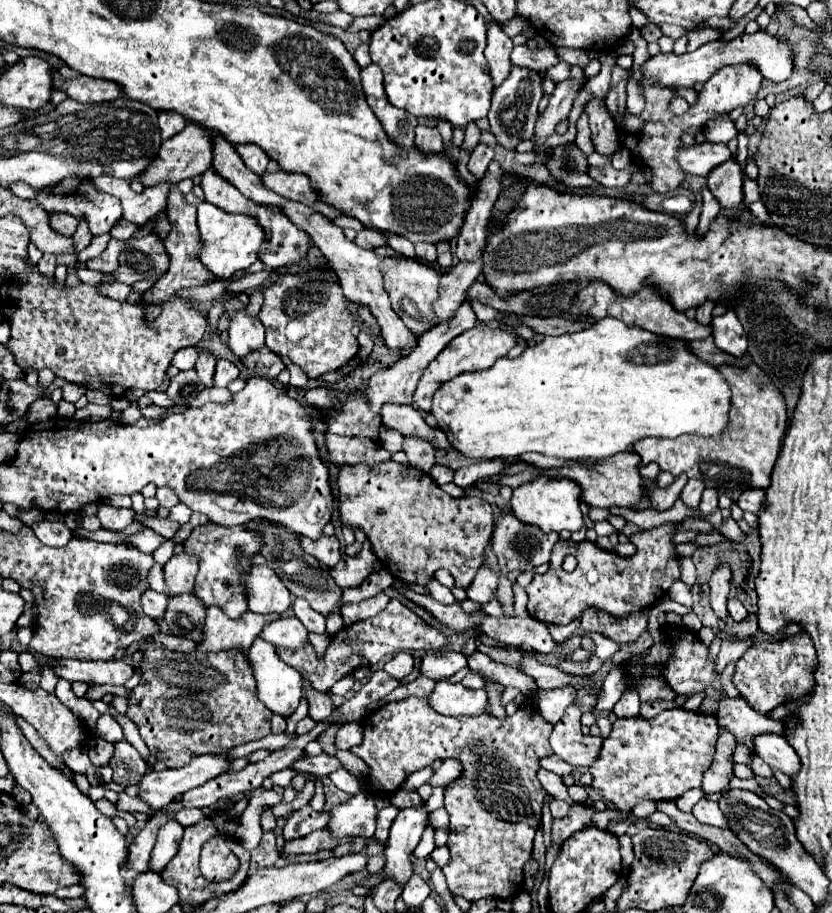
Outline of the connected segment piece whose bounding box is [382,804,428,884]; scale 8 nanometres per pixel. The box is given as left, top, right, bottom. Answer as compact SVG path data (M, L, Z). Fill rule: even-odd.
M424 804L402 808L390 826L390 836L386 844L386 866L384 876L398 880L402 884L412 876L412 850L418 846L422 832L428 824L428 810Z

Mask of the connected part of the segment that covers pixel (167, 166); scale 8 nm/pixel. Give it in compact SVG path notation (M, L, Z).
M186 124L186 128L164 140L160 146L160 152L156 156L156 160L152 160L148 164L148 168L136 178L138 182L142 182L142 186L156 186L160 182L170 182L170 184L178 184L184 178L194 178L204 174L212 164L212 138L210 138L210 130L208 128L200 128L200 124Z

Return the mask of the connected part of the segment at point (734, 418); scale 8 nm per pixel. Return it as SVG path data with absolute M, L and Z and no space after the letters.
M724 364L718 368L724 380L732 390L730 422L718 434L702 438L696 434L684 434L680 438L644 438L634 444L634 452L642 458L642 466L656 462L660 470L666 470L674 476L688 474L706 484L706 488L716 488L720 494L726 494L734 502L738 500L744 488L754 488L754 474L772 474L774 462L780 454L780 440L784 436L784 410L776 404L784 404L776 386L756 368L748 364L746 368Z

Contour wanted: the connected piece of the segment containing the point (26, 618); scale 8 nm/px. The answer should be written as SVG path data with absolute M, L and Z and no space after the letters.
M20 592L20 596L24 598L24 612L22 612L22 616L18 618L18 622L16 622L16 626L18 628L22 628L22 626L30 626L32 622L34 622L34 614L36 614L36 610L34 610L34 600L32 600L32 594L30 592Z

